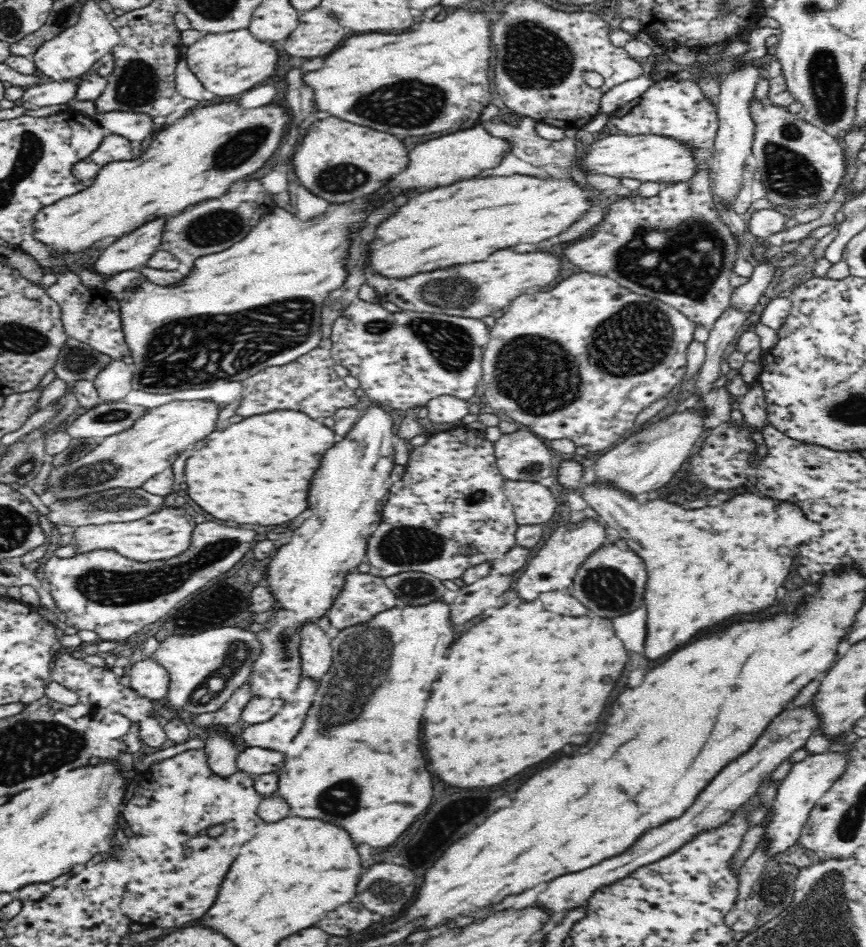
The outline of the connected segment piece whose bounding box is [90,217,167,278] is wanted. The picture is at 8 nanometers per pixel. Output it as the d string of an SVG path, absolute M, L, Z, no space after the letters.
M167 217L156 218L142 224L134 232L107 243L90 269L102 278L139 269L159 249L166 219Z

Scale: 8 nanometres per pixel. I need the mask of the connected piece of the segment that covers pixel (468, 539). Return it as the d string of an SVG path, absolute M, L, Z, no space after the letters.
M464 426L450 428L447 431L438 431L431 435L428 434L426 443L422 446L417 446L409 454L403 476L399 481L393 482L392 488L390 488L388 504L386 504L384 510L382 510L382 522L380 522L378 528L372 532L372 536L368 538L366 562L374 566L374 568L378 568L378 576L384 577L385 579L401 572L412 571L428 573L443 581L461 578L464 571L468 570L471 566L500 558L516 545L515 534L519 527L515 519L514 507L512 503L509 502L507 495L504 494L504 483L504 477L502 477L502 473L500 473L496 466L494 443L486 439L484 431L470 429L470 427Z

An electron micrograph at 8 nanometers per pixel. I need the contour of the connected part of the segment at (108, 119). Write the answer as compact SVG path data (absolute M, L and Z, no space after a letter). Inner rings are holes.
M111 110L103 113L96 112L92 119L103 129L106 128L112 133L120 134L128 141L139 141L140 143L146 136L156 132L152 117L144 113Z

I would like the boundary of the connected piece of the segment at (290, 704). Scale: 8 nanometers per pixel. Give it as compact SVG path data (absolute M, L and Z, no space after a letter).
M302 676L298 690L292 698L283 701L282 708L270 720L249 725L242 732L242 740L248 747L286 752L289 742L300 732L306 712L310 710L312 698L316 695L319 682Z

